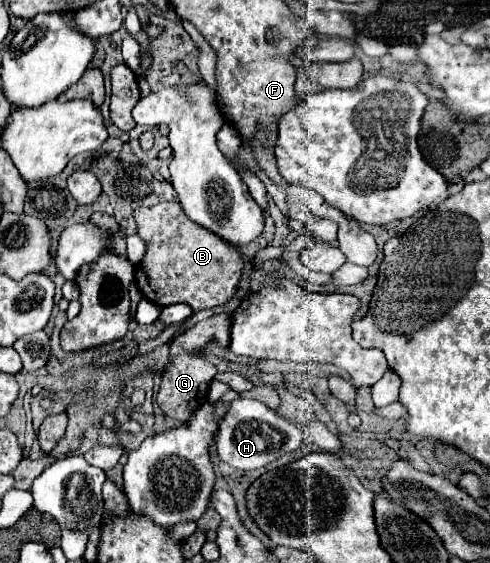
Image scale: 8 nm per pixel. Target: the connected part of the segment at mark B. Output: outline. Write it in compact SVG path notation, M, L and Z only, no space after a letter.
M165 201L155 207L149 207L149 209L141 207L135 211L135 221L139 225L139 237L145 239L145 243L147 243L147 253L145 253L143 261L139 263L135 281L139 283L139 289L143 291L143 295L149 301L163 305L163 307L173 305L173 303L187 303L187 305L191 305L193 311L201 311L201 309L225 305L233 297L233 293L239 285L241 273L243 273L241 253L235 247L223 243L217 235L211 235L211 231L191 223L183 215L183 209L179 203Z

